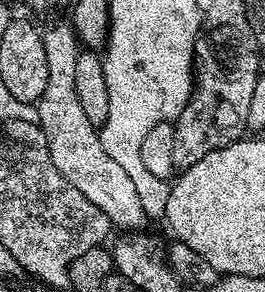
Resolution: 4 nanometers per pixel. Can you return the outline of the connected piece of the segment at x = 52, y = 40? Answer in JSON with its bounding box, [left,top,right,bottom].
[37,23,145,230]

